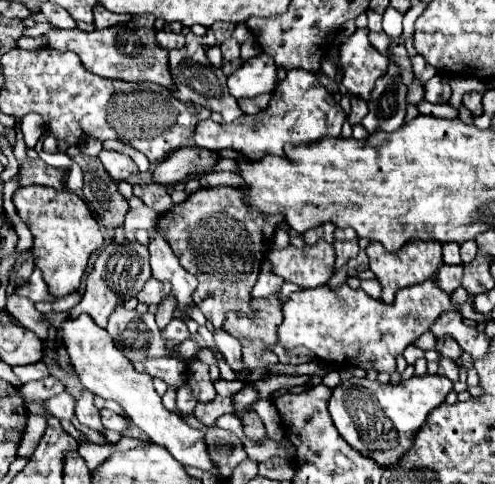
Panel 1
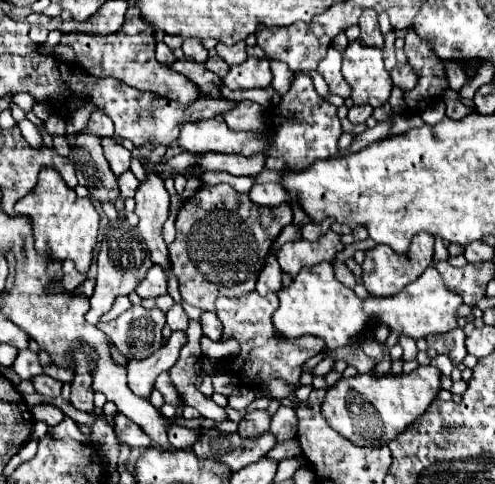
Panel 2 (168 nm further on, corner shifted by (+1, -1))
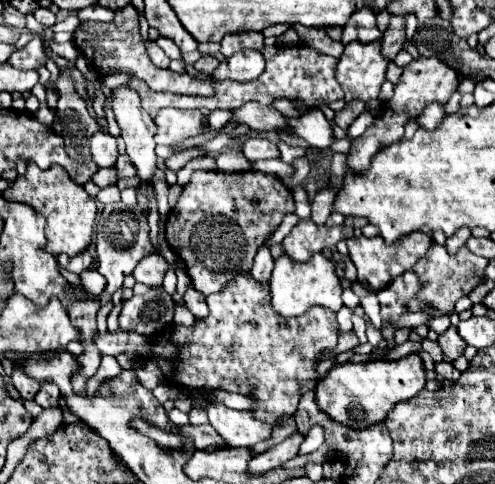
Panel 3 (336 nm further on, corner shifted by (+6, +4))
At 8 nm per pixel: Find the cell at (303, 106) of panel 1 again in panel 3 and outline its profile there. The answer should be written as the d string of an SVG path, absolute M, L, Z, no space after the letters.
M162 108L156 118L156 144L174 144L174 142L182 142L188 140L196 134L200 134L200 130L204 128L200 122L202 114L200 110L176 110L176 108Z

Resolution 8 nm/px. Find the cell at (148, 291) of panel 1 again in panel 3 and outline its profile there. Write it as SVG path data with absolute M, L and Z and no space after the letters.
M148 254L134 270L136 282L142 282L146 286L162 286L164 274L168 270L168 262L160 254Z

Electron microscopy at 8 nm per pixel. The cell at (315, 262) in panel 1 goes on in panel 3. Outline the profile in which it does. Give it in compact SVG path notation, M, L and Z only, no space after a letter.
M300 220L292 232L284 238L286 254L296 262L310 260L312 254L322 248L334 248L344 238L340 226L318 226L312 220Z

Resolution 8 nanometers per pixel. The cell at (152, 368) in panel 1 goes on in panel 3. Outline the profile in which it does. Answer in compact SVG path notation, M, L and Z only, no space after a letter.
M212 402L208 406L210 424L230 446L252 446L272 436L272 426L262 424L250 412L226 408L224 404Z

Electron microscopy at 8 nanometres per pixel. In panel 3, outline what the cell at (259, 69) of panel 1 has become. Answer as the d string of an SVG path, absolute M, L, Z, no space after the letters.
M240 50L220 62L220 66L212 72L214 80L238 80L248 82L264 72L264 56L258 50Z

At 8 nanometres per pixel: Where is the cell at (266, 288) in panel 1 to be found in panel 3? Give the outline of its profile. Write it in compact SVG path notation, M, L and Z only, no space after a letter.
M262 246L256 252L256 256L254 256L254 266L250 268L250 274L258 282L268 282L270 280L270 274L272 274L272 268L274 268L274 258L270 254L270 248Z

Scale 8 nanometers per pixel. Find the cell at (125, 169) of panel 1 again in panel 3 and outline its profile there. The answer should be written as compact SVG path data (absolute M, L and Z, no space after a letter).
M98 130L96 134L92 134L90 138L90 154L92 160L102 166L102 168L112 168L116 164L118 158L118 146L116 146L116 138L110 136L104 130Z

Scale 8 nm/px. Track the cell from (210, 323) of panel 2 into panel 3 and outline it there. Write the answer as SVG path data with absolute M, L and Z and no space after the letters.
M188 286L186 294L184 294L184 304L188 306L188 310L196 316L196 318L204 318L208 314L208 306L206 306L206 300L202 294L196 292L196 288Z

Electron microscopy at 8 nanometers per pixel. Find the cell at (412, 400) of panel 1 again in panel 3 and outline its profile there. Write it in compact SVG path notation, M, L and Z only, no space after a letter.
M408 354L404 358L398 360L372 360L366 364L354 364L354 362L346 362L346 364L338 364L334 366L316 386L314 394L316 394L316 404L320 406L320 410L324 410L330 418L334 418L336 422L342 422L350 428L368 428L374 422L382 422L386 418L386 414L402 400L410 400L412 396L416 396L426 384L426 370L424 364L420 360L418 354Z

